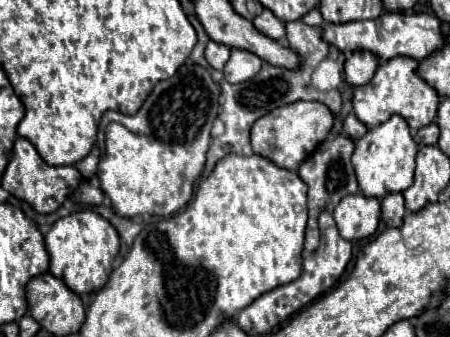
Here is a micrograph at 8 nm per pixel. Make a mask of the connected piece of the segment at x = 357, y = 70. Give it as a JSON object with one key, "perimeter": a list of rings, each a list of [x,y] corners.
{"perimeter":[[[353,51],[353,55],[345,61],[345,75],[349,85],[365,85],[371,81],[375,69],[379,65],[379,59],[371,51]]]}

